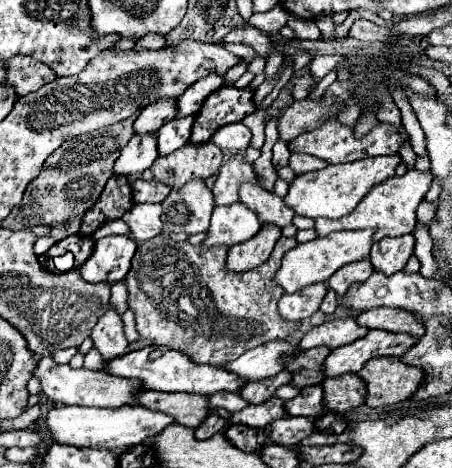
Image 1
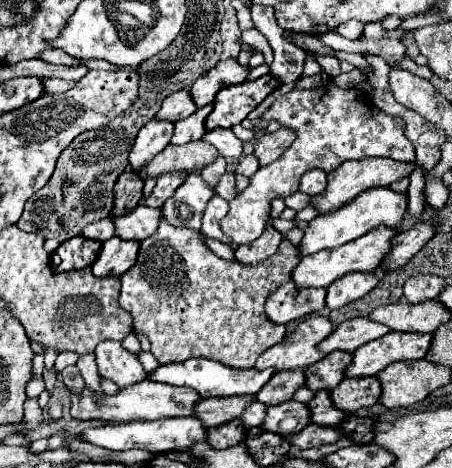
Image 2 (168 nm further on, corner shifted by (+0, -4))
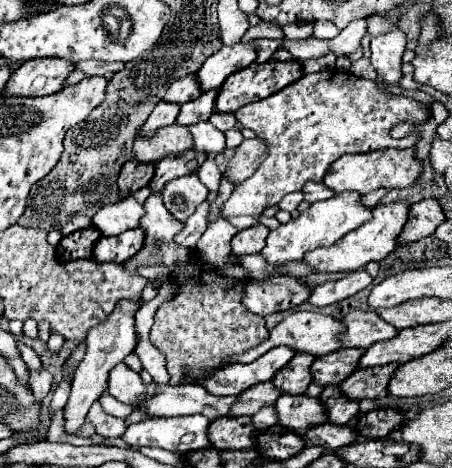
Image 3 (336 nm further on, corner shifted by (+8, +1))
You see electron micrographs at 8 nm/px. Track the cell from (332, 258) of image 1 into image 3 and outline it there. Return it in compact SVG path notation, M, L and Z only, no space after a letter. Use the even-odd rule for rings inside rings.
M394 202L386 206L376 206L372 210L372 220L362 224L360 228L348 232L344 238L340 238L336 244L328 248L316 248L304 256L304 262L316 272L316 274L336 274L336 272L354 272L364 268L368 262L380 262L396 248L396 238L406 224L408 218L408 206L404 202Z

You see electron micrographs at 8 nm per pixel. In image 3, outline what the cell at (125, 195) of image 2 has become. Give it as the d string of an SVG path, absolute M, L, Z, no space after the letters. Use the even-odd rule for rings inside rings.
M136 160L126 162L120 170L120 176L118 176L120 198L124 200L124 198L136 194L140 188L148 186L152 174L154 174L154 164L142 164Z

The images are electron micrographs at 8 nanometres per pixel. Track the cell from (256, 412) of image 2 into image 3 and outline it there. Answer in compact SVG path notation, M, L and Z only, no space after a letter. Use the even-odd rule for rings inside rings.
M268 404L268 408L260 408L260 412L256 412L256 416L252 416L252 426L258 430L266 430L274 424L276 424L276 412L270 404Z

